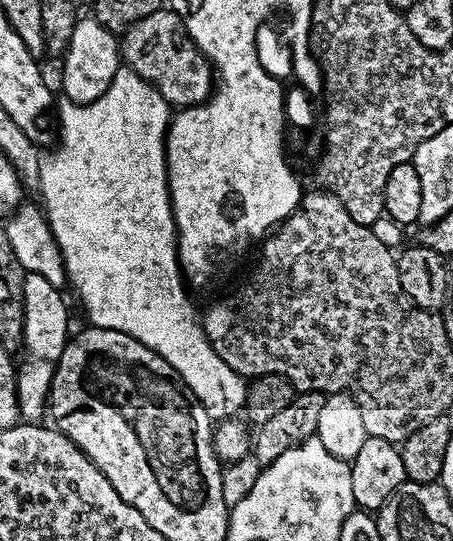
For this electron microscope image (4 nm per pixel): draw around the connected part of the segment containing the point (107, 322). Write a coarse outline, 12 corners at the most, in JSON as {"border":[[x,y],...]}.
{"border":[[119,69],[58,105],[38,193],[89,322],[213,422],[248,381],[184,290],[170,106]]}

